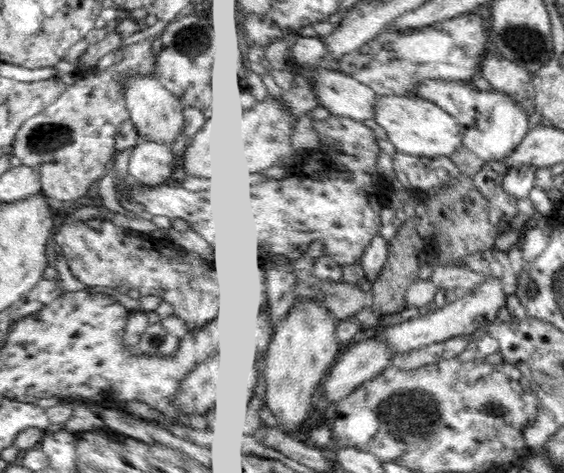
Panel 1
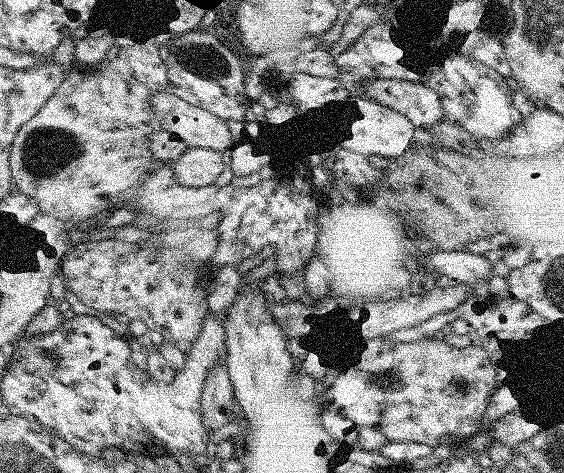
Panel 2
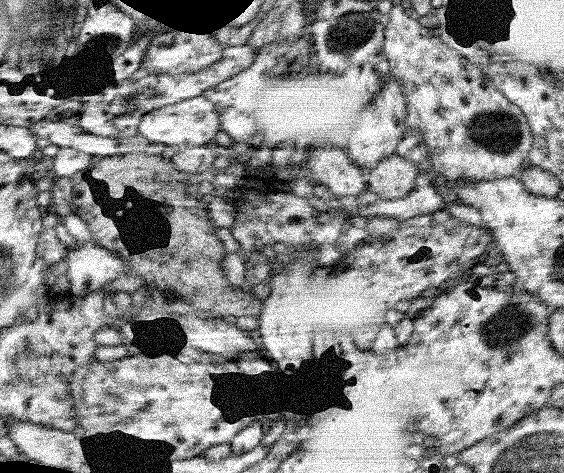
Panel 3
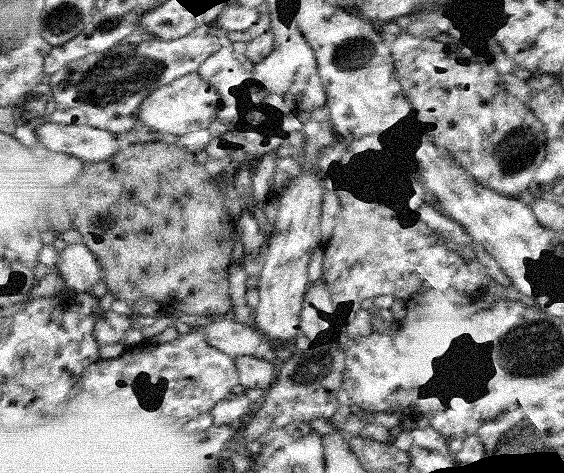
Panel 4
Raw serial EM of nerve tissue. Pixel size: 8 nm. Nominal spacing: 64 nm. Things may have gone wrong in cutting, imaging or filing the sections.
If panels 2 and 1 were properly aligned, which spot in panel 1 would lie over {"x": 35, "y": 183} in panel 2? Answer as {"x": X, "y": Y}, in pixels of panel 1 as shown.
{"x": 34, "y": 162}

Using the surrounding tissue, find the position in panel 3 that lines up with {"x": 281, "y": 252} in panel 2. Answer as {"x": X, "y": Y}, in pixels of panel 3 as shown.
{"x": 268, "y": 251}

